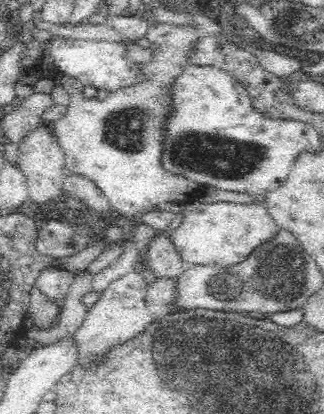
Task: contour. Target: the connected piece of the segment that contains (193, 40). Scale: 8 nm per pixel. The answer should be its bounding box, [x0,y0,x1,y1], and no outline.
[51,21,205,219]

